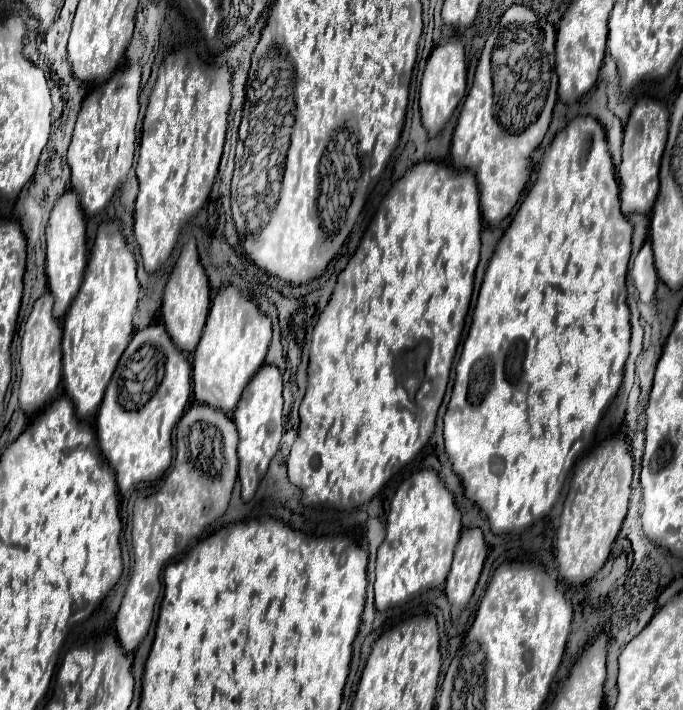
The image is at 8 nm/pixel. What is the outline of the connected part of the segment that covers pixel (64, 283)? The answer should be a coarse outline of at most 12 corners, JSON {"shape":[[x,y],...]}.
{"shape":[[74,190],[46,226],[46,276],[62,318],[86,268],[86,224]]}

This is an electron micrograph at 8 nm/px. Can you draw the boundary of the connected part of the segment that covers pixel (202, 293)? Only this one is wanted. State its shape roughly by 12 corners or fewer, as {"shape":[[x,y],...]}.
{"shape":[[190,238],[166,282],[162,320],[192,352],[210,308],[206,272]]}

